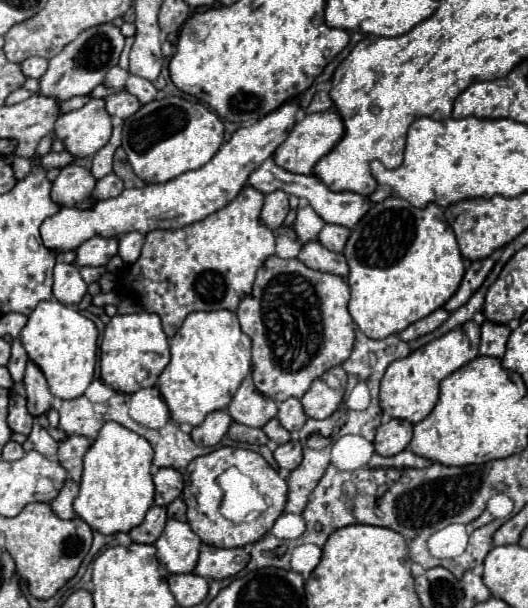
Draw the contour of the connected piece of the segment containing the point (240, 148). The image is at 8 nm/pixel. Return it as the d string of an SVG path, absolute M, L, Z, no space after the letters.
M293 98L287 104L281 104L275 112L267 114L255 124L247 128L239 128L231 136L229 142L221 144L217 154L205 166L197 170L189 170L169 182L123 190L119 196L111 200L99 200L91 208L61 206L61 210L55 216L49 216L39 228L43 246L55 252L69 252L69 250L77 250L79 244L83 244L91 236L119 238L121 234L127 234L133 230L147 234L151 230L183 228L183 226L203 220L205 216L225 208L247 184L249 174L255 168L259 168L263 160L271 158L271 154L289 136L291 128L295 126L297 110L299 110L299 98Z

